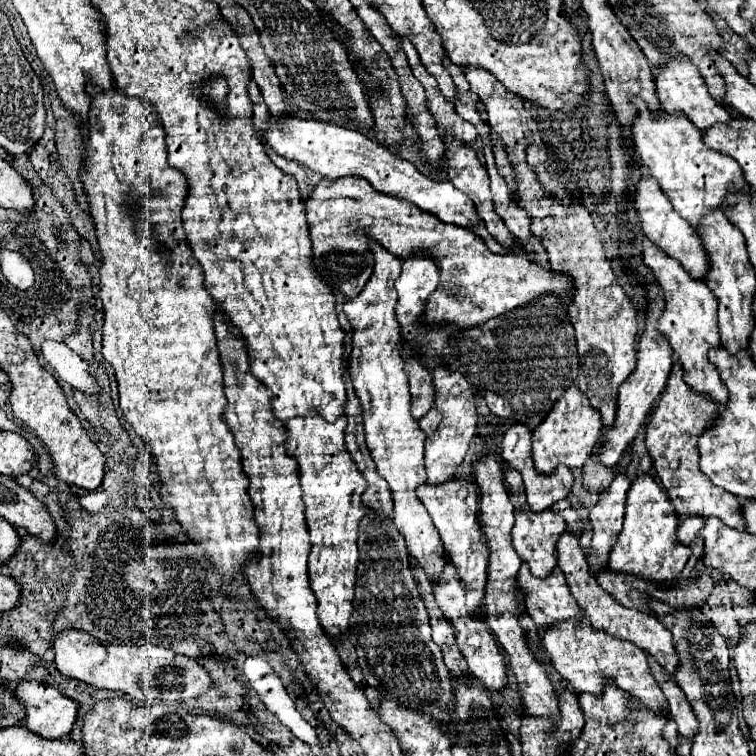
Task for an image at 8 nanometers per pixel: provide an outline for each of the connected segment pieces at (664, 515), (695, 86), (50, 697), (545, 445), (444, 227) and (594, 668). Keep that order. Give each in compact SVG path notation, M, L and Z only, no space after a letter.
M651 475L637 477L627 493L623 531L613 547L609 569L615 573L647 579L659 587L671 587L691 557L691 547L679 545L675 531L677 513L659 483Z
M679 59L679 61L671 61L659 69L653 69L653 73L657 75L657 95L661 101L661 107L669 113L683 113L697 129L705 131L717 123L729 123L731 115L725 111L725 107L721 107L707 91L707 85L701 77L701 73L697 71L697 67L693 63L689 63L689 59Z
M21 681L15 689L15 695L25 701L25 727L45 739L61 739L71 733L79 703L39 681Z
M571 385L565 389L565 395L553 405L549 415L541 425L533 431L533 461L539 473L553 473L555 467L567 465L571 469L583 467L587 457L593 453L593 447L599 443L601 437L601 415L589 403L589 399Z
M339 177L335 181L323 179L313 189L311 197L305 201L305 211L309 219L313 252L317 255L313 263L319 269L321 277L331 287L331 291L343 293L345 299L357 297L363 291L365 283L369 281L369 273L373 273L373 263L369 259L351 259L353 255L369 255L371 241L381 243L387 251L391 251L391 255L397 255L399 259L407 259L415 253L429 255L439 265L441 277L439 277L439 287L429 295L426 302L422 322L427 325L457 325L457 327L483 325L491 317L497 317L515 307L521 307L545 293L559 295L561 299L565 299L565 303L569 301L569 295L573 295L573 285L565 275L557 275L553 271L549 273L525 257L495 255L485 247L485 241L479 235L473 235L473 231L457 225L441 223L435 215L421 211L417 205L407 203L403 199L381 195L369 185L367 179L361 179L361 177Z
M583 617L583 623L577 625L575 621L567 621L561 627L551 627L545 631L543 635L543 649L549 655L551 663L555 665L555 669L579 691L587 691L593 693L597 697L601 697L603 687L607 683L607 679L615 679L615 685L621 691L631 693L633 697L639 699L639 703L647 709L651 709L657 715L667 717L669 725L665 725L663 737L671 743L671 749L675 751L679 745L679 733L677 733L677 725L671 721L669 715L669 703L661 691L661 687L657 685L657 681L651 675L649 663L647 663L647 655L635 647L629 641L621 641L615 639L603 631L595 631L589 625L589 619Z

